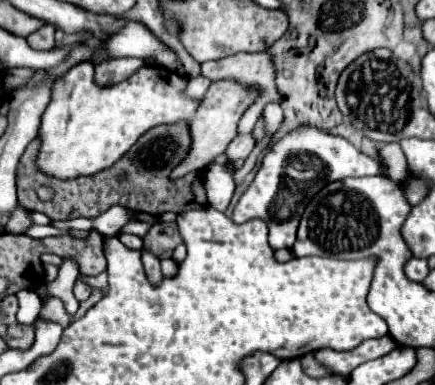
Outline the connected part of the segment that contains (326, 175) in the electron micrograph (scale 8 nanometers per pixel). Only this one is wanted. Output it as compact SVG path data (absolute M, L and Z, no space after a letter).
M311 127L295 129L295 133L285 135L265 155L255 181L235 205L231 219L237 225L251 219L261 219L269 227L269 245L273 249L291 249L303 209L319 193L319 189L327 185L327 181L333 183L347 177L377 175L379 169L381 165L377 161L357 151L343 137L335 137Z

